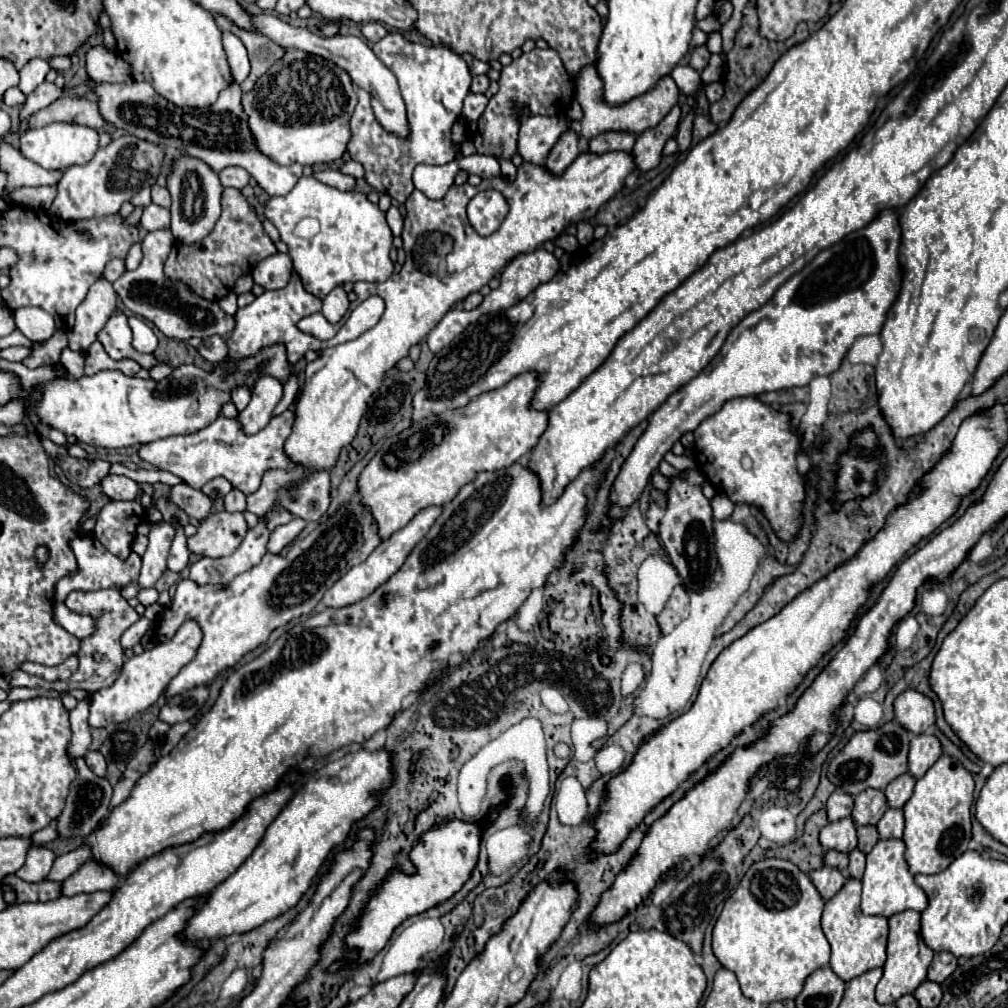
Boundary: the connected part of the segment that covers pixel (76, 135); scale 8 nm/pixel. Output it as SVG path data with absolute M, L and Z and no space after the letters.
M52 123L40 129L28 129L20 139L20 151L30 161L44 169L64 169L70 165L86 165L98 151L98 131L74 125L74 123Z

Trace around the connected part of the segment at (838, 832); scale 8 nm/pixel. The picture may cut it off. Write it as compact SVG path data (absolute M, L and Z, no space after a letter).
M840 819L836 823L828 823L820 831L820 845L828 851L840 851L840 853L850 853L856 847L856 825L852 819Z

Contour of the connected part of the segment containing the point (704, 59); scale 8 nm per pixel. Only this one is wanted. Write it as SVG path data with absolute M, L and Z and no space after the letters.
M704 45L696 47L690 53L690 67L696 69L696 71L702 71L708 65L708 59L710 59L710 51Z

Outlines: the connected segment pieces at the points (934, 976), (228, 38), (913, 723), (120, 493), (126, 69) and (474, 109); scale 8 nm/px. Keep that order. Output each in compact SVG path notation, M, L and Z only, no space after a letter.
M942 951L942 953L936 953L934 959L932 959L932 965L928 969L928 981L934 981L934 983L942 983L954 969L958 967L958 959L954 955L948 955L948 951Z
M224 33L222 35L222 45L224 45L224 51L226 51L228 65L230 65L230 71L232 71L234 81L236 83L242 83L248 77L248 71L250 71L248 53L244 51L244 45L232 33Z
M904 691L894 699L894 719L910 733L924 733L934 725L934 705L918 691Z
M108 475L102 479L102 489L110 499L136 499L140 487L124 475Z
M102 45L92 47L86 55L88 75L96 81L108 81L108 83L122 83L130 77L130 63L126 63L122 57L114 53L106 53Z
M468 93L466 99L464 99L464 109L462 109L464 119L476 121L484 113L486 105L488 105L488 97L486 95L482 95L482 93Z

